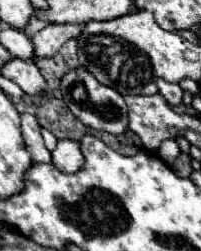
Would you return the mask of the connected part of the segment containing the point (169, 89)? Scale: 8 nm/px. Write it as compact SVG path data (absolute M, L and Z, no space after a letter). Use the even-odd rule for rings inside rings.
M159 81L159 93L167 99L169 105L179 105L183 99L183 89L177 83L167 83L167 81Z

